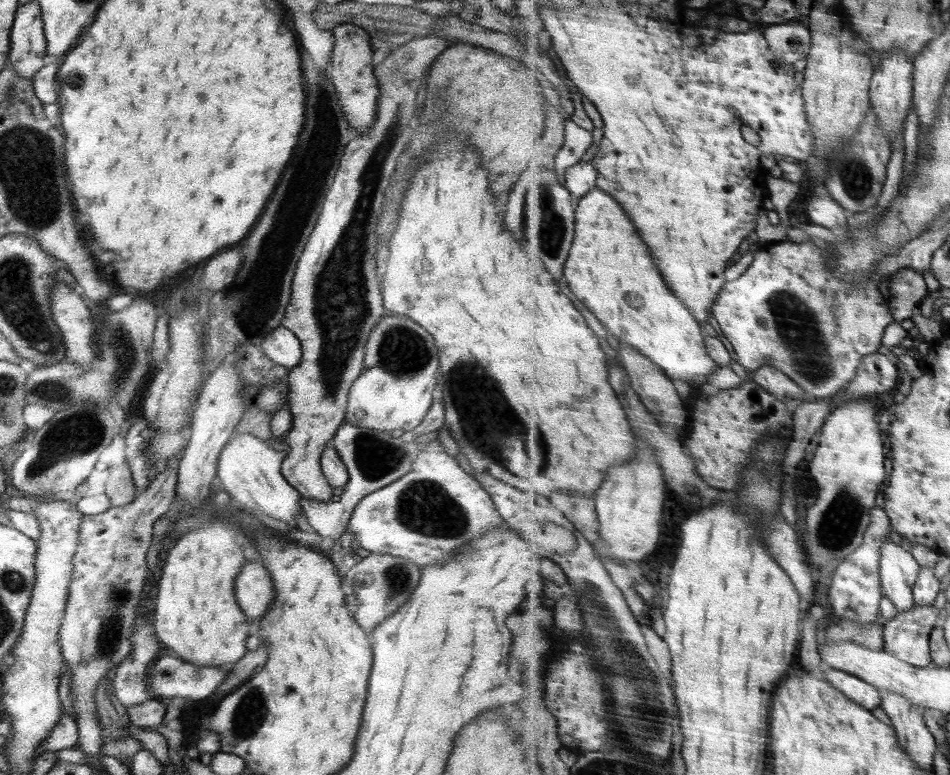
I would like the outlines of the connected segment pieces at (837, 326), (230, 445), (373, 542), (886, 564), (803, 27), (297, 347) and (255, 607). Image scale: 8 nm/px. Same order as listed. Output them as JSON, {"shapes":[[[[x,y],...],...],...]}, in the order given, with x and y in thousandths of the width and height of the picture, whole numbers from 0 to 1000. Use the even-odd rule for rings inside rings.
{"shapes":[[[[826,310],[811,316],[800,317],[799,324],[795,329],[793,339],[786,346],[786,350],[779,355],[776,360],[768,363],[763,369],[762,377],[759,377],[758,385],[755,387],[751,397],[751,405],[758,418],[759,426],[763,434],[772,444],[777,465],[786,476],[788,483],[783,485],[782,490],[789,490],[788,485],[794,484],[798,476],[807,472],[816,472],[823,480],[826,480],[834,490],[846,502],[856,515],[865,516],[869,511],[880,511],[885,508],[888,502],[895,497],[899,488],[902,486],[903,479],[911,461],[924,455],[926,446],[938,418],[943,417],[943,412],[936,397],[936,388],[924,369],[929,361],[934,360],[926,351],[920,352],[916,364],[905,364],[905,366],[893,366],[887,359],[882,359],[873,343],[873,334],[877,333],[869,321],[861,320],[855,312],[837,314],[836,311]]],[[[260,557],[245,561],[232,582],[228,614],[234,622],[235,636],[241,639],[247,652],[256,657],[273,658],[288,671],[301,675],[305,684],[299,690],[303,690],[315,681],[312,666],[316,666],[317,661],[317,637],[296,613],[296,596],[301,585],[286,581],[280,572]]],[[[458,561],[440,568],[442,587],[434,599],[433,608],[408,627],[386,637],[373,654],[366,685],[377,697],[380,710],[392,715],[412,715],[431,720],[444,734],[460,725],[467,725],[479,710],[492,702],[497,694],[505,694],[516,684],[528,680],[532,672],[522,658],[518,644],[501,617],[491,610],[480,591],[467,585],[465,570]]],[[[936,694],[928,708],[929,761],[944,782],[945,792],[965,781],[962,760],[969,738],[971,730],[962,715]]],[[[846,28],[805,34],[804,43],[821,84],[836,83],[854,72],[857,48],[854,36]]],[[[297,418],[279,432],[272,448],[288,470],[303,477],[309,475],[318,462],[317,441]]],[[[259,725],[247,746],[247,770],[262,801],[276,797],[288,774],[282,734],[269,725]]]]}

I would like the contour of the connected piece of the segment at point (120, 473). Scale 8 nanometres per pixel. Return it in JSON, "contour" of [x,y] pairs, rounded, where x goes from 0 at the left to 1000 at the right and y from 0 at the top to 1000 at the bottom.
{"contour":[[[134,596],[116,603],[111,622],[111,636],[117,646],[117,653],[131,653],[142,644],[145,634],[139,619],[138,606]]]}

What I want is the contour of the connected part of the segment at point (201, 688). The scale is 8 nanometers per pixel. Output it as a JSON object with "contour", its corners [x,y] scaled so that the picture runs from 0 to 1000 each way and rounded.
{"contour":[[[175,845],[173,848],[164,848],[158,862],[153,870],[153,884],[155,892],[160,895],[160,901],[172,903],[183,899],[192,899],[197,903],[213,903],[217,898],[221,898],[223,893],[237,879],[241,872],[239,859],[234,861],[206,861],[200,854],[194,854],[184,845]]]}

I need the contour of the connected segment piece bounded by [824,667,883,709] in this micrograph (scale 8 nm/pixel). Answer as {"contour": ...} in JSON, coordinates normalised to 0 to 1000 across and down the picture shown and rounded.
{"contour":[[[877,861],[867,868],[867,875],[874,875],[878,885],[881,885],[888,895],[895,895],[895,901],[906,907],[907,911],[916,915],[928,912],[929,902],[926,895],[928,890],[912,880],[912,876]]]}

